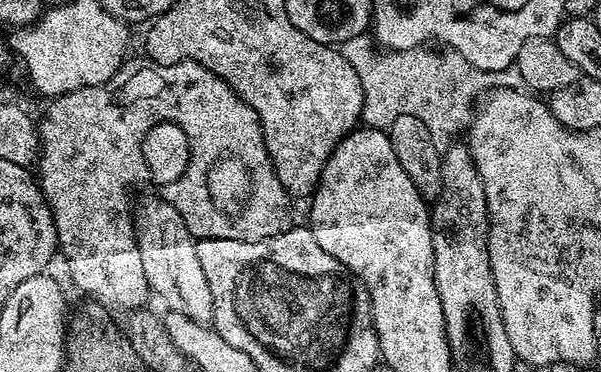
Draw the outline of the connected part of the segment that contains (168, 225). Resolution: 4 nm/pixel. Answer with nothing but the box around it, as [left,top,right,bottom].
[134,197,214,323]

